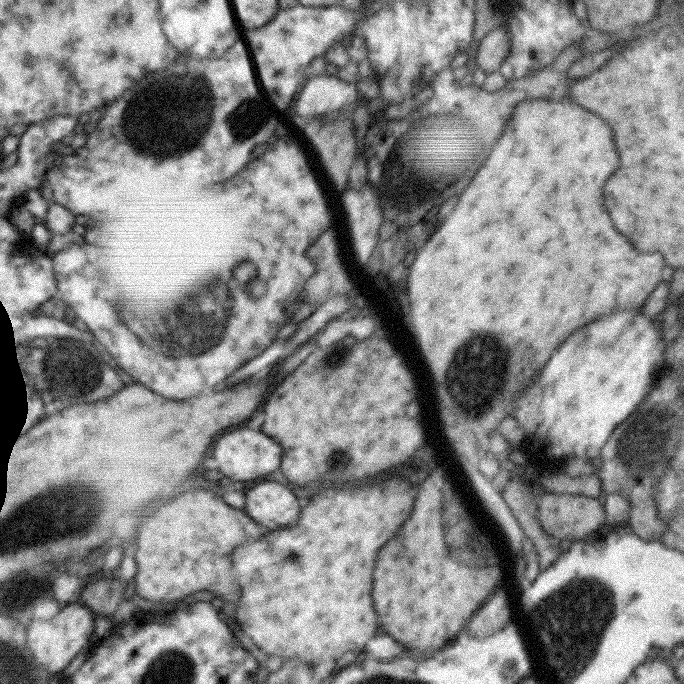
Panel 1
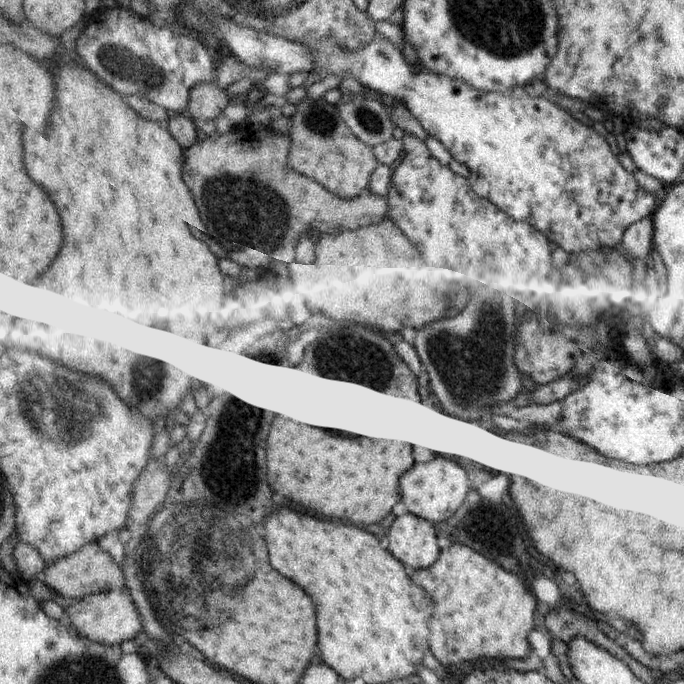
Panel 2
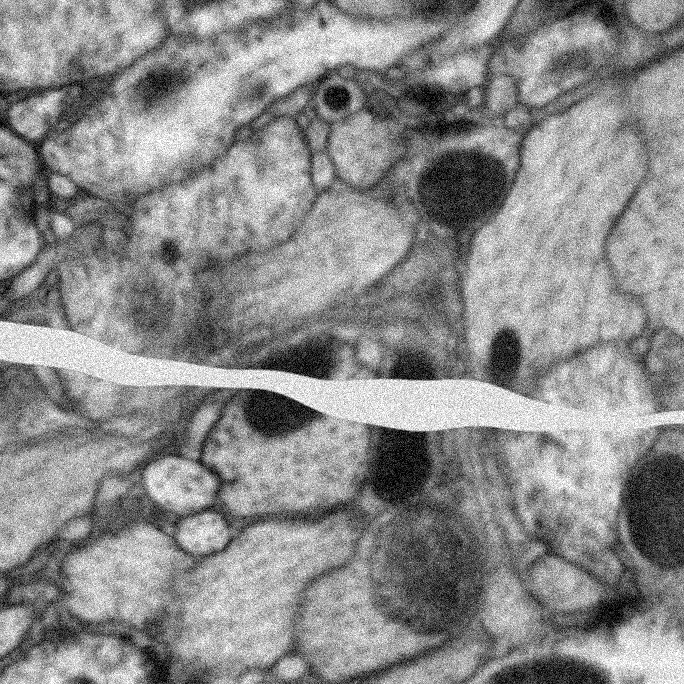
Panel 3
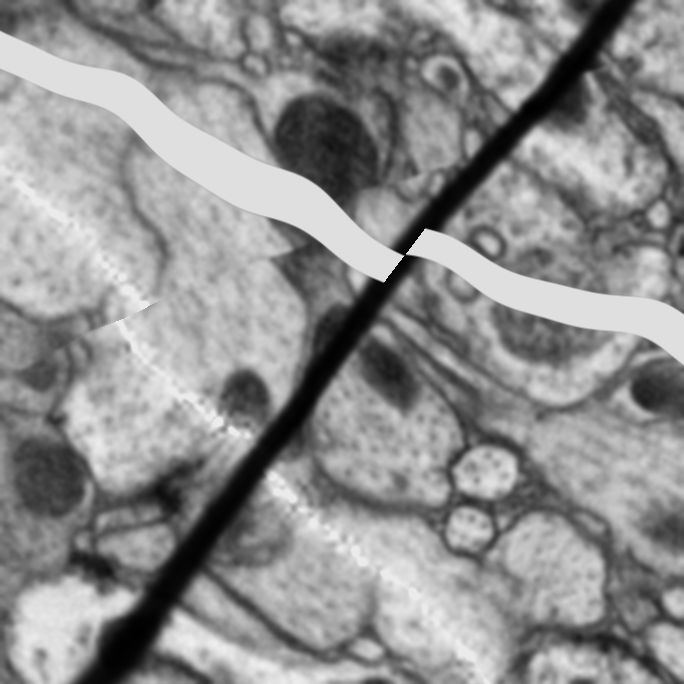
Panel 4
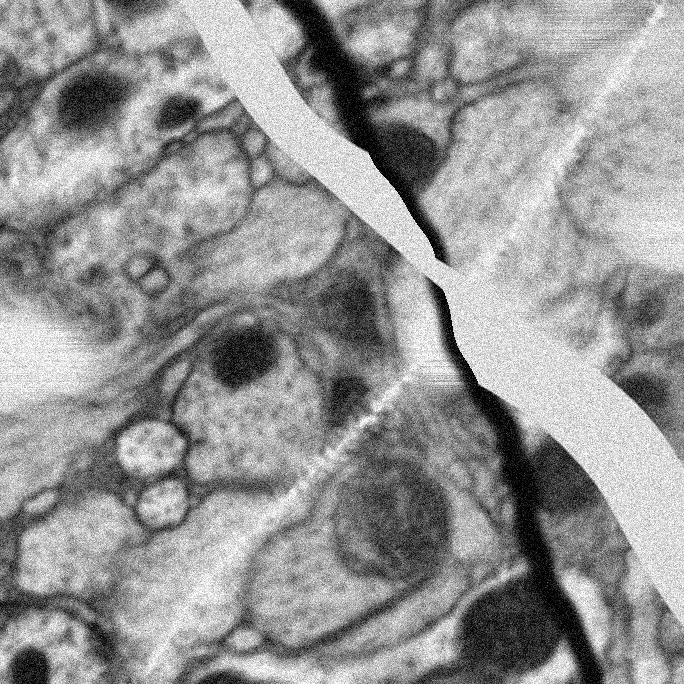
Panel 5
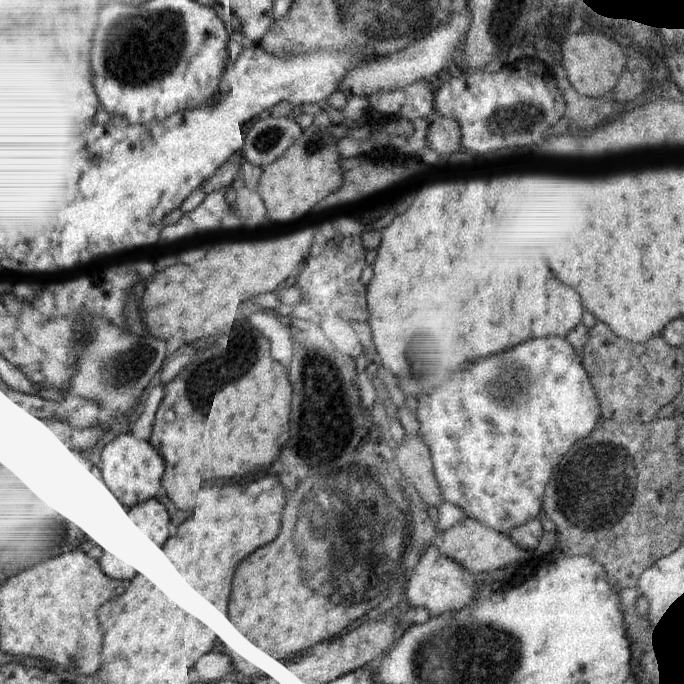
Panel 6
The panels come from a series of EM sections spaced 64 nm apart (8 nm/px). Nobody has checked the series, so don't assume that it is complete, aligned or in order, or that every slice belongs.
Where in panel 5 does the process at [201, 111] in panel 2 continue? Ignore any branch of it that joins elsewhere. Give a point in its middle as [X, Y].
[431, 62]

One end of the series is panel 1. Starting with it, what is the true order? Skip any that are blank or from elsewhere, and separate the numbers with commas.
1, 4, 5, 3, 6, 2

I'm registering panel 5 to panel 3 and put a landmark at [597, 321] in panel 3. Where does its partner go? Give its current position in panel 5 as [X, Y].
[568, 263]

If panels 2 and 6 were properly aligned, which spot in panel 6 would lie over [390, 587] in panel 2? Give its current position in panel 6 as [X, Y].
[151, 597]

